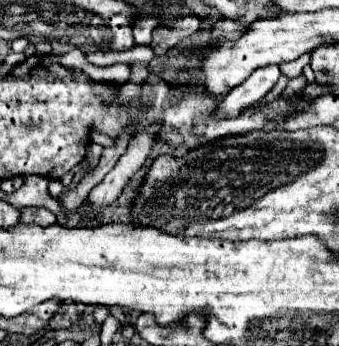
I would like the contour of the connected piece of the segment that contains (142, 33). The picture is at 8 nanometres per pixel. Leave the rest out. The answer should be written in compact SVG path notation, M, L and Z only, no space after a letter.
M143 16L143 18L139 18L139 22L135 22L135 26L133 26L133 40L135 40L135 44L137 46L139 44L149 46L151 44L151 32L157 26L159 26L159 18L157 16Z

